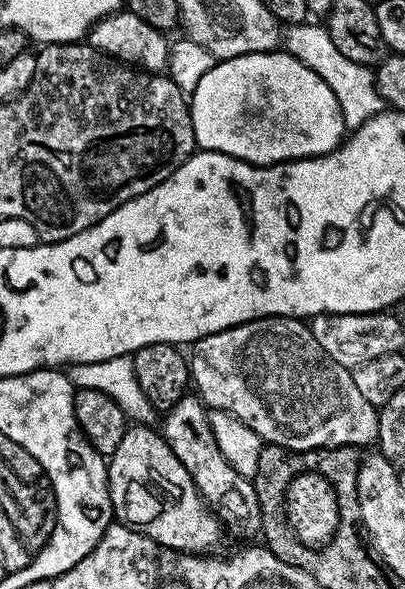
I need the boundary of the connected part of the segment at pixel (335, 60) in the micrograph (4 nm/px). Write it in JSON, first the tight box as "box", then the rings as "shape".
{"box":[283,21,383,129],"shape":[[[306,21],[290,26],[283,35],[283,47],[290,55],[294,55],[299,61],[303,61],[331,89],[336,93],[339,105],[343,109],[345,126],[356,129],[373,118],[382,110],[383,100],[377,91],[377,81],[374,72],[367,67],[361,67],[355,61],[347,61],[339,49],[335,49],[335,41],[331,41],[328,30],[324,26],[316,27],[316,22]]]}

